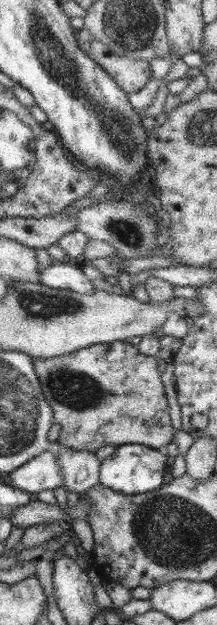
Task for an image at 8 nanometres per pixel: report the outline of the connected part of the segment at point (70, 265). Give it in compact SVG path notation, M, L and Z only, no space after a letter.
M53 262L42 268L40 282L54 289L67 289L79 294L89 294L94 291L91 280L85 276L78 262Z

